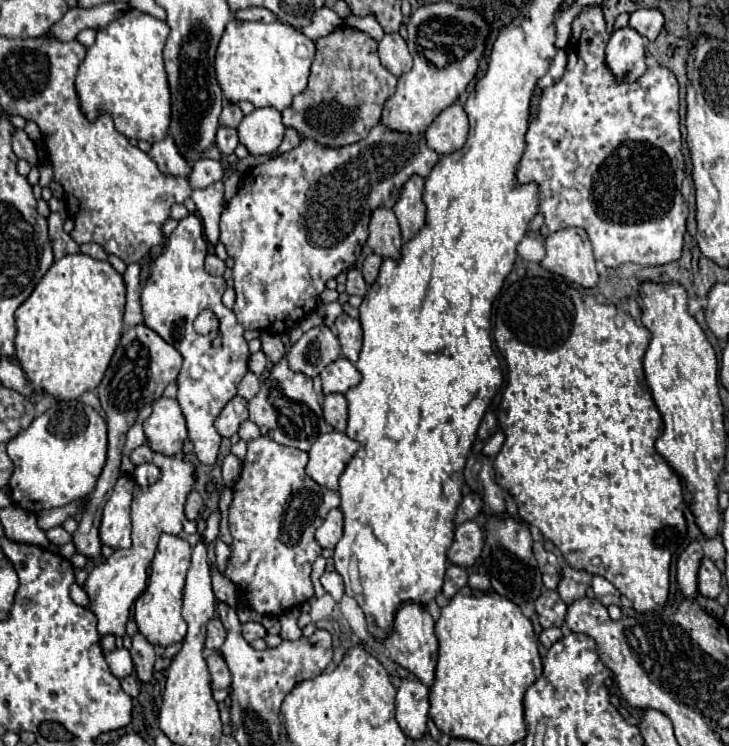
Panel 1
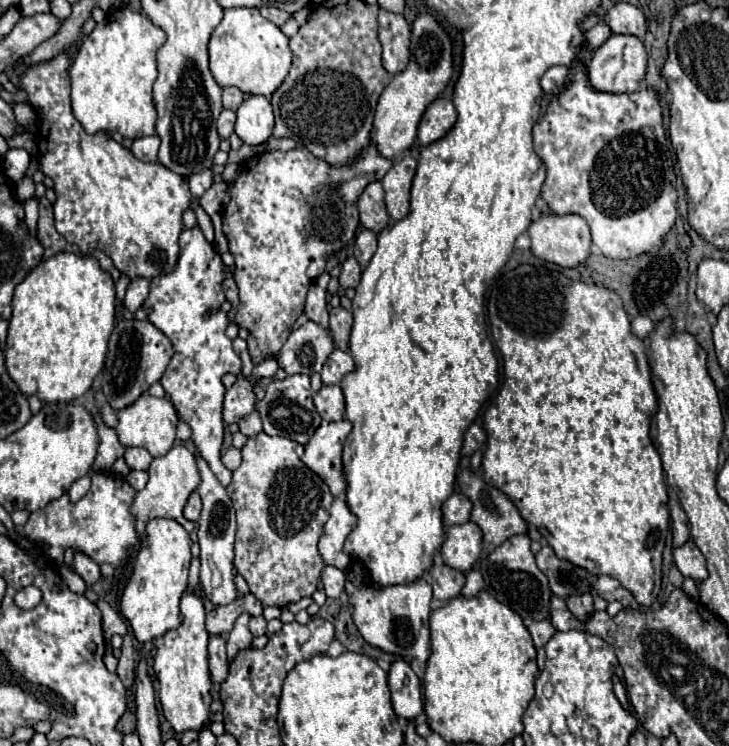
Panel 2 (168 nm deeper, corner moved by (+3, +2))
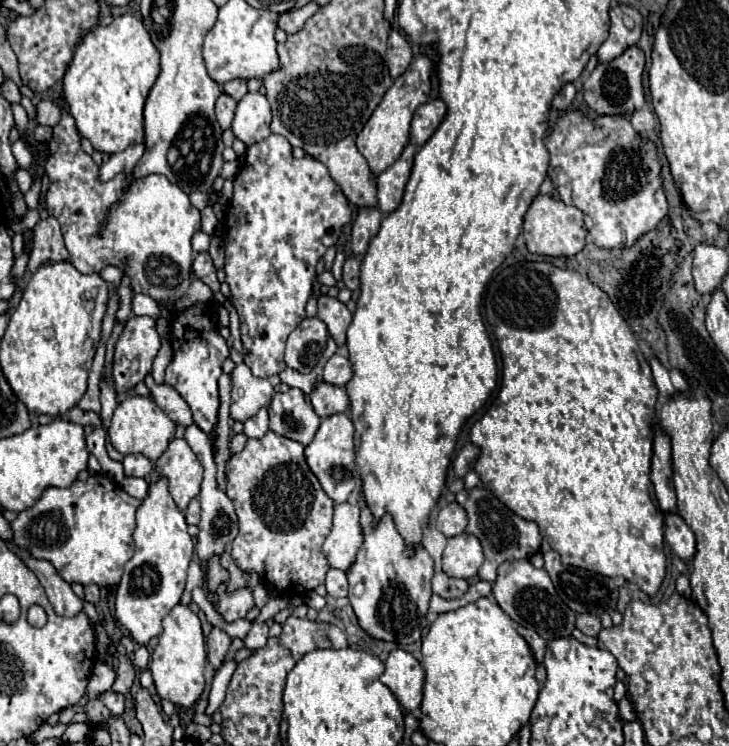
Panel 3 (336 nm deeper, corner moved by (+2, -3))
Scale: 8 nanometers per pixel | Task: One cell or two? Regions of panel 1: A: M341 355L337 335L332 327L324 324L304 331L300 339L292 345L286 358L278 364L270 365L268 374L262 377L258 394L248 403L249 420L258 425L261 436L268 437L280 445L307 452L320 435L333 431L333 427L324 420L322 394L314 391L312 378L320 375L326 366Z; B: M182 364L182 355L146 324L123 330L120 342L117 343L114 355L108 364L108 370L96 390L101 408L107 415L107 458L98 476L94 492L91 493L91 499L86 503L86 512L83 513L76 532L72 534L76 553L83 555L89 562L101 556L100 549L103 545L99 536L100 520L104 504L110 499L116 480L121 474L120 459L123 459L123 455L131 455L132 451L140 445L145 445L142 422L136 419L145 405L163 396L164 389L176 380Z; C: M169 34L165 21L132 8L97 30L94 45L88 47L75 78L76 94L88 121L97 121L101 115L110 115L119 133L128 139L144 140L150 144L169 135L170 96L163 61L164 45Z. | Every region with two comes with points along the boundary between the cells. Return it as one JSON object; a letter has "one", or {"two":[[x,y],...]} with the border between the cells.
{"A":{"two":[[285,358],[287,365],[292,370],[303,372],[311,378]]},"B":{"two":[[136,421],[125,433],[125,439],[121,448],[123,454]]},"C":"one"}

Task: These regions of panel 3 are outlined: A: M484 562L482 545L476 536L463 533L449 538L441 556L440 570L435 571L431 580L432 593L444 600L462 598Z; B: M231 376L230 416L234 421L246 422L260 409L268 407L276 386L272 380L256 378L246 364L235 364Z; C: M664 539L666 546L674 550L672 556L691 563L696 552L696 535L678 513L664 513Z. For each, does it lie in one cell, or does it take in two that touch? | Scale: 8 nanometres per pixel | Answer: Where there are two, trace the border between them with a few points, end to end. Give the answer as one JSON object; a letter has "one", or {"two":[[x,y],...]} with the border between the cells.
{"A":{"two":[[440,570],[452,577],[463,578],[469,582]]},"B":"one","C":"one"}

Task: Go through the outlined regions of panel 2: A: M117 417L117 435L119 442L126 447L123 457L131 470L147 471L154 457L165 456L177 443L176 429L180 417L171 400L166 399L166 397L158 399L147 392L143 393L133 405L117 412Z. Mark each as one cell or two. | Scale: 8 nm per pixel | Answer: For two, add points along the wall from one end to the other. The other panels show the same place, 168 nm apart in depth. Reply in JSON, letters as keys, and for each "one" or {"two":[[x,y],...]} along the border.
{"A":{"two":[[126,447],[142,446],[153,457]]}}

